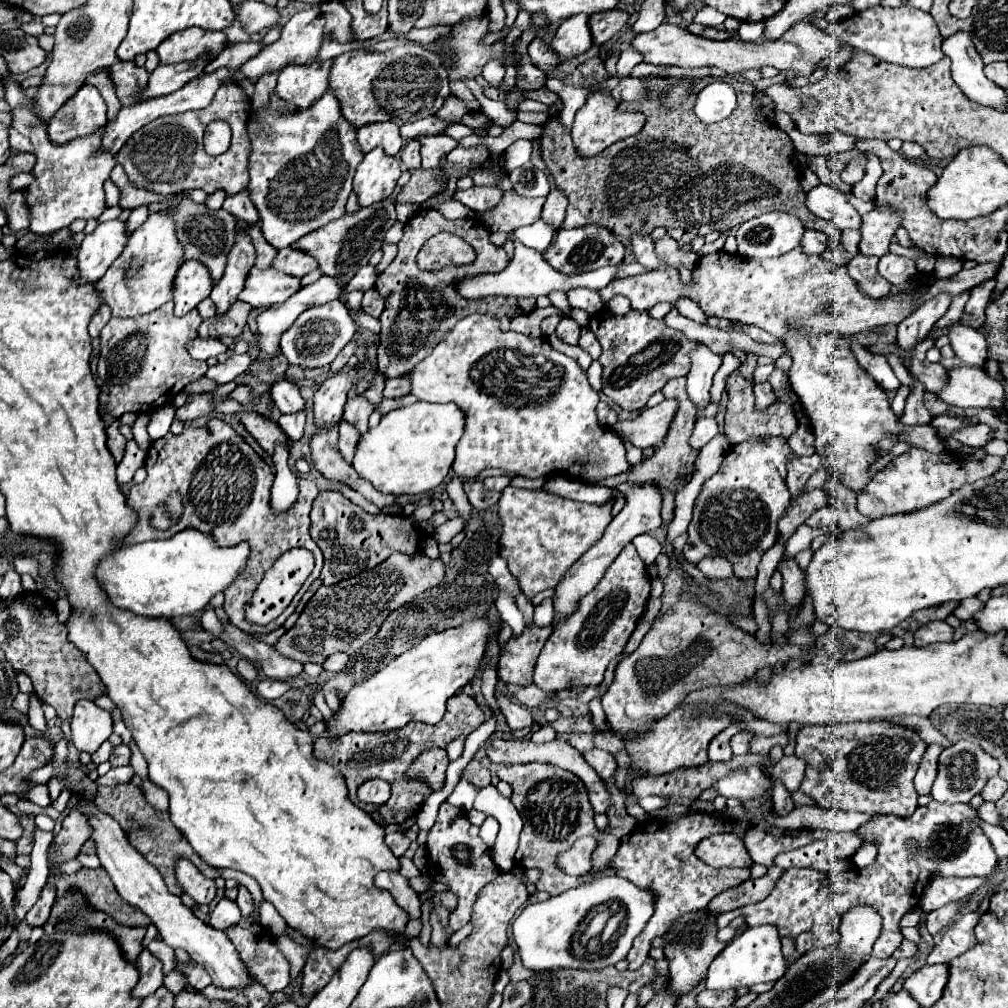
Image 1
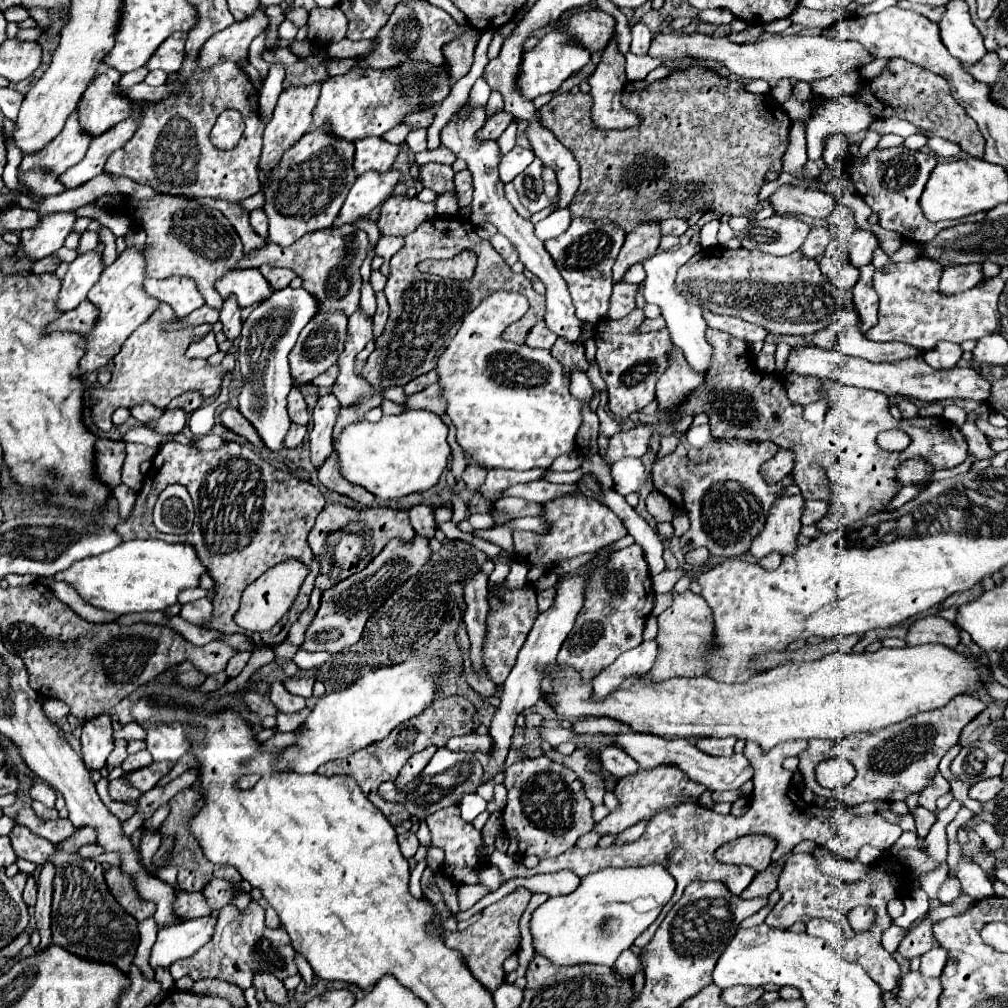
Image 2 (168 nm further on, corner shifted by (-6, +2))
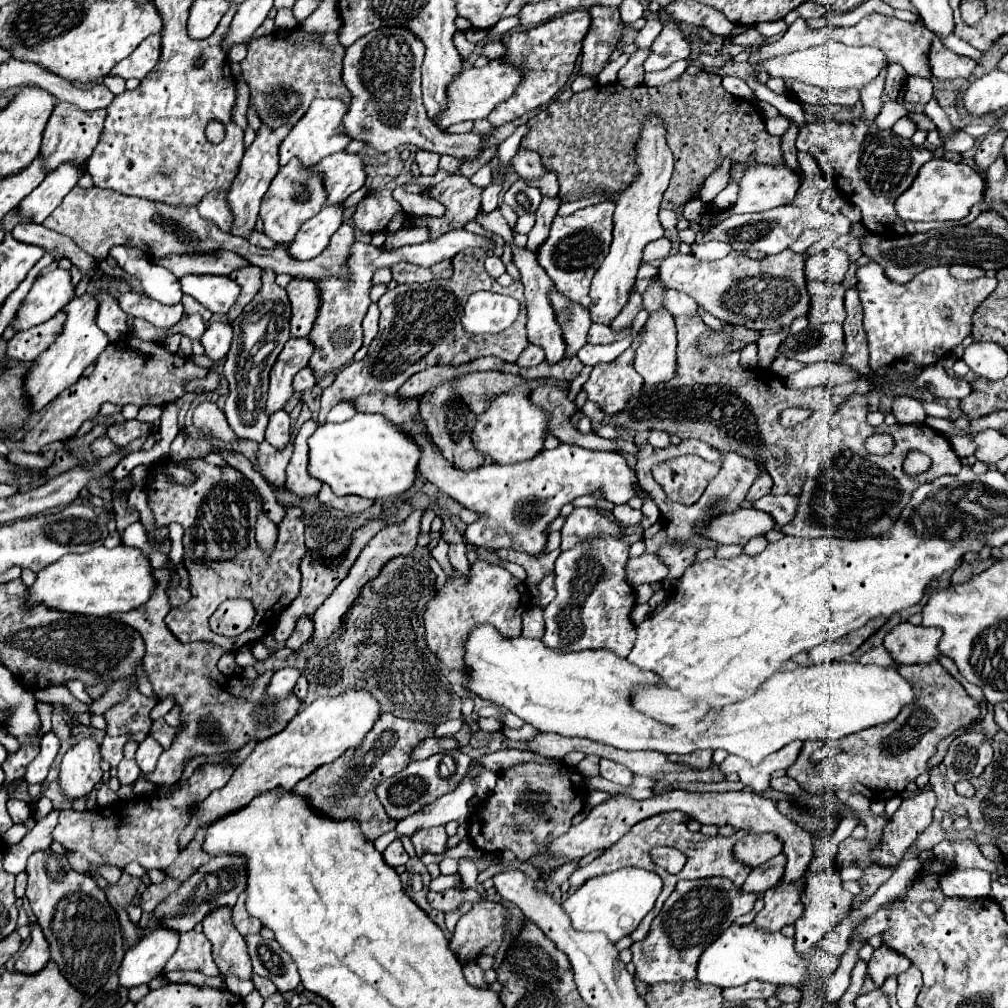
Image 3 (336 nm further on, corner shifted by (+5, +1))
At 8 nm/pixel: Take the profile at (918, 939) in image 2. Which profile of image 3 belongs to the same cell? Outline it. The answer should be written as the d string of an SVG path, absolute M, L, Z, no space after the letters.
M880 947L874 951L872 959L868 961L868 975L874 981L876 989L880 989L884 985L884 981L892 975L900 975L910 967L910 961L898 953L894 953L892 949Z

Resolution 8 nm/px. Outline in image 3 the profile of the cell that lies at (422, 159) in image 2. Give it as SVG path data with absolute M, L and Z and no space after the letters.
M442 155L440 157L440 169L442 171L446 171L450 175L456 175L456 173L460 173L460 167L462 167L462 163L458 159L454 159L450 155Z

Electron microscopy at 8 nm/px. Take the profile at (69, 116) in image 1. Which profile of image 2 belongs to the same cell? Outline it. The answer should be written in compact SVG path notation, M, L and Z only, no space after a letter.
M75 110L67 118L67 122L57 138L53 138L43 150L39 150L31 156L23 156L21 168L23 170L29 170L29 168L49 170L49 168L53 168L55 174L61 174L85 156L85 152L91 144L91 138L93 136L87 136L83 132L81 124L79 124L79 110Z

